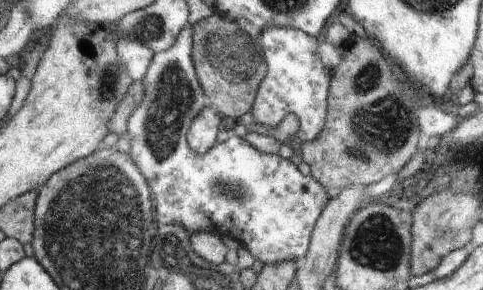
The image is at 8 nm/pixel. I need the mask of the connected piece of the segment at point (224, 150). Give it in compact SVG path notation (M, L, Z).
M187 25L183 28L175 43L167 50L157 52L149 64L147 73L144 75L144 96L141 103L136 106L134 112L130 115L129 121L126 125L126 135L131 140L130 154L135 160L136 166L142 171L142 174L147 180L149 186L152 201L155 203L155 221L159 224L173 224L175 226L181 226L185 228L189 233L199 232L211 232L218 233L219 235L230 234L239 241L249 253L254 257L255 260L261 261L266 266L267 264L276 264L281 262L289 262L292 260L297 263L298 267L301 267L302 261L307 253L310 237L315 227L316 221L325 209L325 206L330 200L330 195L325 191L325 188L311 175L306 176L294 165L291 160L282 158L279 155L264 154L257 151L250 143L247 143L243 138L238 137L234 134L229 135L230 137L224 143L215 143L208 152L203 155L196 154L188 144L186 140L190 123L193 118L203 109L205 106L211 106L209 98L205 95L202 90L200 83L198 82L196 71L192 60L192 29L191 26Z

